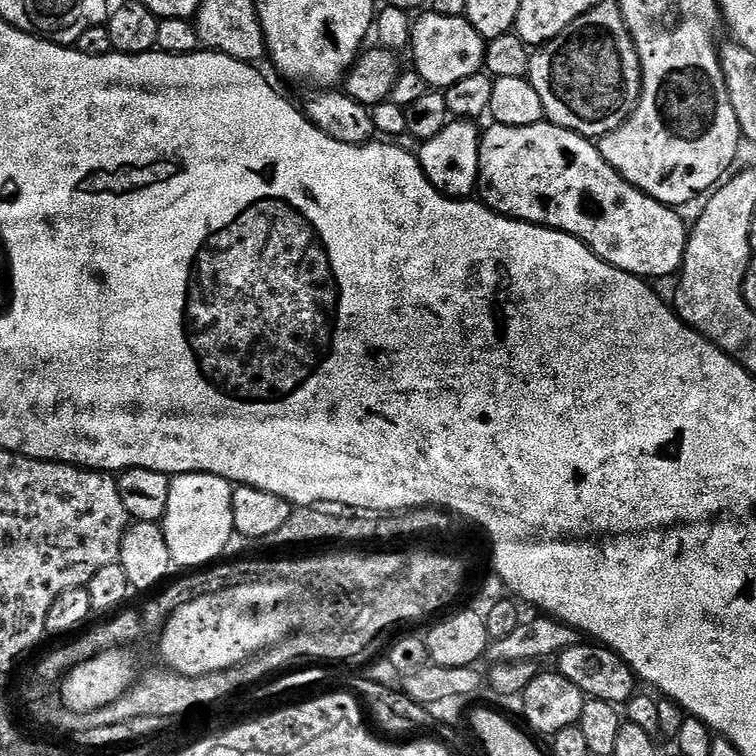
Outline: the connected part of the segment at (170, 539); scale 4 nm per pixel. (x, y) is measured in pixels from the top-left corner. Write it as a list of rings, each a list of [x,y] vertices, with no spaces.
[[[187,472],[181,476],[173,476],[168,481],[170,498],[166,502],[166,514],[162,521],[166,546],[169,547],[173,565],[180,570],[200,570],[213,562],[219,561],[220,556],[228,548],[228,543],[234,540],[234,486],[226,478],[218,478],[205,472]]]

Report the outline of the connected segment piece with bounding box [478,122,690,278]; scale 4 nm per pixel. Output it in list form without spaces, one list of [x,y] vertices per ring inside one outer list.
[[[495,122],[489,123],[489,128],[486,127],[483,129],[482,135],[480,137],[480,182],[478,185],[478,196],[482,203],[487,206],[487,208],[493,208],[496,212],[500,212],[503,216],[508,216],[511,220],[525,220],[527,224],[539,224],[542,228],[553,228],[555,232],[565,232],[566,234],[570,234],[574,238],[578,238],[585,246],[588,247],[591,252],[596,255],[598,258],[602,258],[605,260],[607,264],[611,264],[613,268],[617,268],[618,270],[622,270],[623,272],[628,272],[631,276],[638,276],[641,278],[653,278],[652,276],[672,276],[675,277],[677,273],[679,273],[680,269],[684,266],[684,251],[686,250],[686,246],[688,245],[688,234],[690,231],[689,225],[686,223],[684,225],[684,220],[679,216],[677,209],[675,207],[660,204],[654,198],[650,198],[646,195],[642,190],[638,190],[633,186],[630,182],[626,182],[622,178],[622,174],[618,174],[618,170],[614,170],[614,166],[610,166],[610,162],[606,162],[602,158],[602,154],[600,153],[599,147],[589,137],[579,136],[577,132],[571,132],[570,130],[566,130],[562,126],[558,126],[557,124],[550,124],[547,122],[541,122],[539,124],[535,124],[534,126],[506,126],[505,124],[497,124]]]

